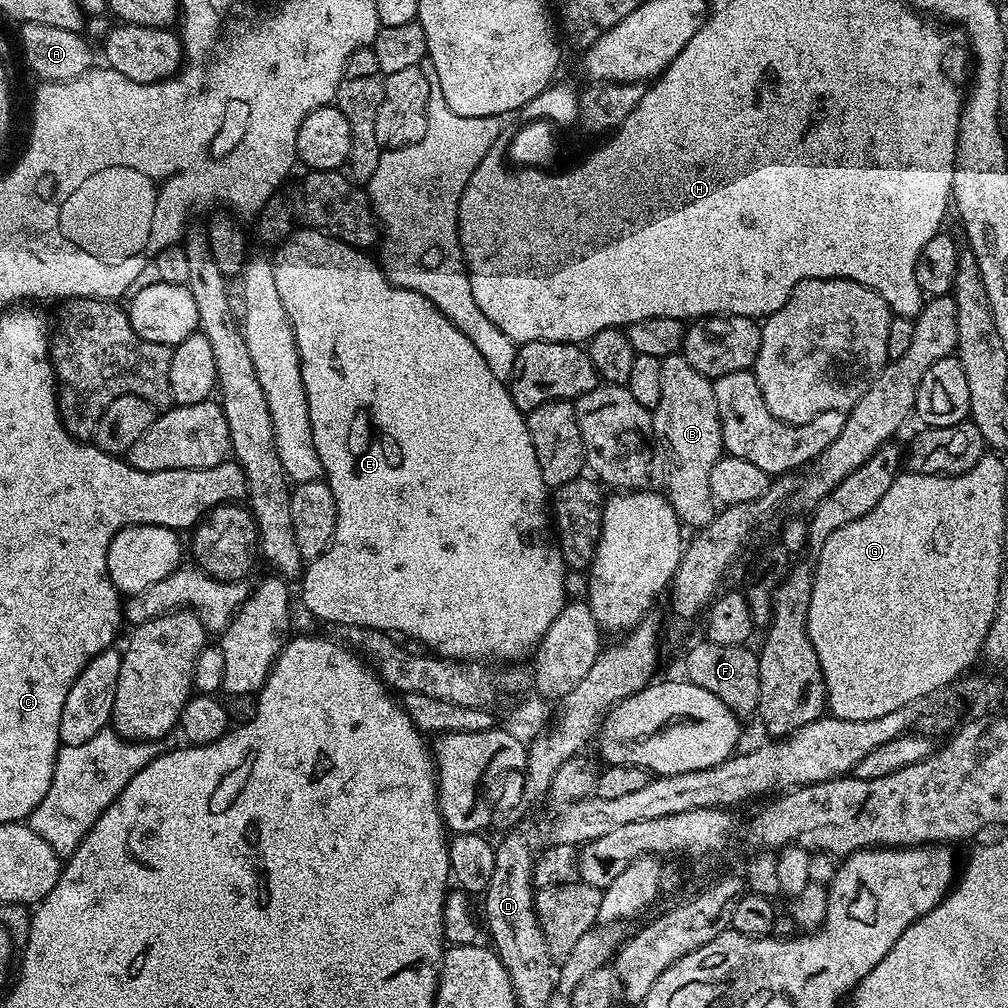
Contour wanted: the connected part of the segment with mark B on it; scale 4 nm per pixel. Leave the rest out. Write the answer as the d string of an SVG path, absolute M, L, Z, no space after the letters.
M683 354L665 356L660 362L660 369L662 394L658 398L658 406L652 412L652 436L658 451L659 463L660 460L662 462L662 480L666 486L664 492L681 524L699 530L706 527L715 516L716 503L710 490L710 472L714 462L718 462L720 457L725 455L718 401L714 398L712 381L698 374L698 370L694 370L694 366L686 362Z

